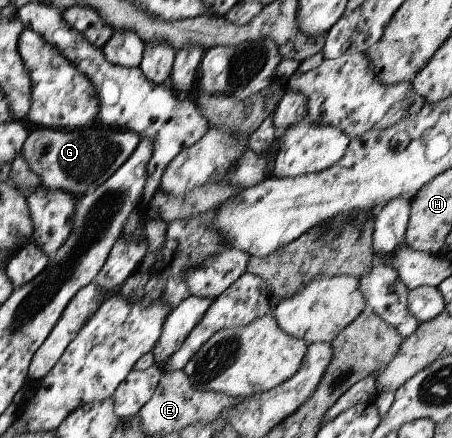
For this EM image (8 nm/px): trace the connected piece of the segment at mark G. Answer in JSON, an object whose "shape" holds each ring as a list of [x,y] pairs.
{"shape":[[[86,126],[78,130],[55,130],[34,127],[34,132],[26,138],[22,156],[30,170],[46,188],[63,190],[78,198],[96,190],[113,176],[132,156],[141,144],[141,135],[132,130],[116,130],[114,126]]]}

